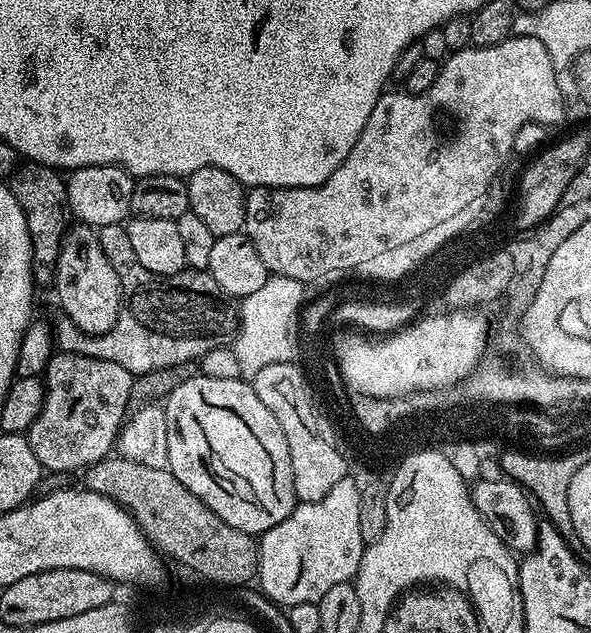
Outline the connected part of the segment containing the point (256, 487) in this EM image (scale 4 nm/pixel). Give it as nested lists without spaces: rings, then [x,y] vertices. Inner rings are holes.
[[[197,374],[189,382],[181,382],[165,401],[169,426],[169,458],[167,467],[217,518],[237,526],[237,530],[253,537],[268,532],[277,522],[285,522],[296,506],[293,490],[293,468],[289,462],[289,442],[281,422],[269,414],[269,406],[257,398],[254,387],[246,379],[209,378]]]

